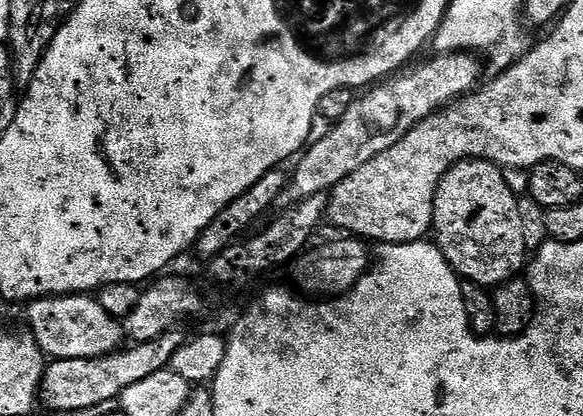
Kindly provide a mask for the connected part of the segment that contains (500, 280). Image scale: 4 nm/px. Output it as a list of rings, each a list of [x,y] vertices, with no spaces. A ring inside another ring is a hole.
[[[460,160],[459,163],[454,164],[441,178],[441,182],[437,186],[435,201],[433,202],[433,218],[435,219],[433,225],[434,243],[439,245],[441,254],[446,258],[454,272],[462,277],[464,281],[472,280],[473,283],[480,284],[481,287],[487,288],[486,290],[494,289],[495,285],[503,284],[506,280],[518,277],[520,273],[522,273],[519,271],[521,271],[522,268],[524,271],[525,265],[529,260],[529,252],[527,256],[527,232],[523,229],[523,216],[519,213],[519,200],[515,197],[514,190],[507,185],[507,180],[503,176],[506,176],[504,169],[500,168],[497,164],[491,163],[490,160]]]

